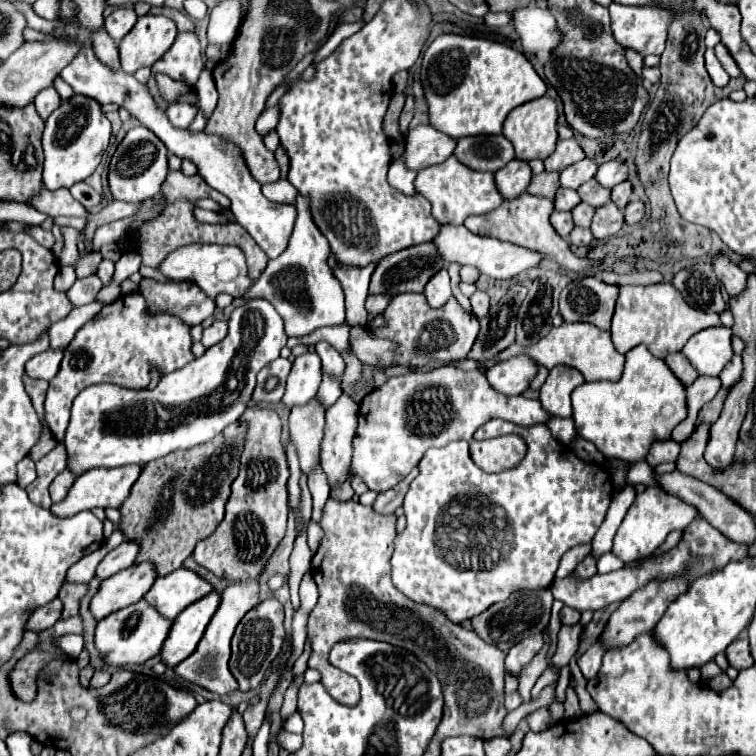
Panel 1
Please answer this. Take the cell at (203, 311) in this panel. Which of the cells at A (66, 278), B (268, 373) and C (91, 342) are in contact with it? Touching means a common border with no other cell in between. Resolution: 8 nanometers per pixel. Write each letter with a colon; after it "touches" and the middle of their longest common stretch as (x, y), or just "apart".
A: apart
B: apart
C: touches (161, 312)

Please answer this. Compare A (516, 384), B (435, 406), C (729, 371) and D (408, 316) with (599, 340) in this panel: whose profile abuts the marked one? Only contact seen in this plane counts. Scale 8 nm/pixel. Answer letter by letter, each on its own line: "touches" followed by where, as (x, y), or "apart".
A: touches (510, 358)
B: touches (442, 366)
C: apart
D: touches (437, 360)

